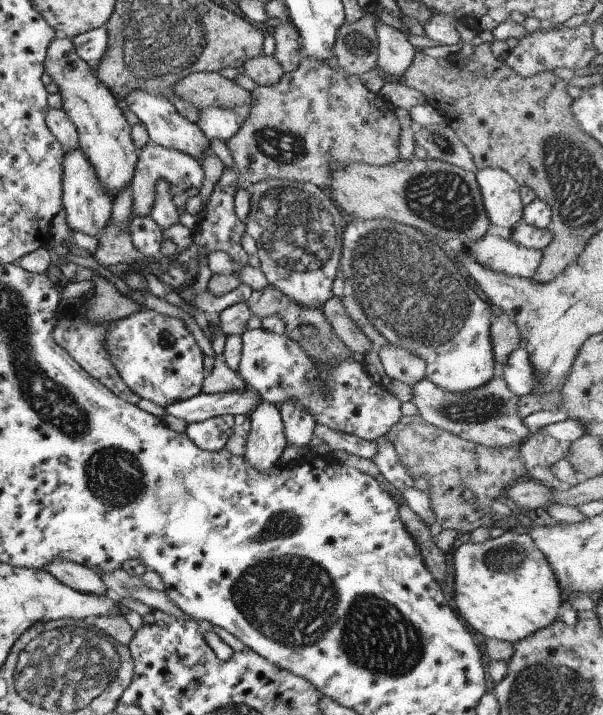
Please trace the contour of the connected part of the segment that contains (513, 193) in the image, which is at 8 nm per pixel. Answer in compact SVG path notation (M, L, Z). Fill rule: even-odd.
M486 167L474 174L482 204L491 225L513 229L522 219L520 187L509 173L498 167Z

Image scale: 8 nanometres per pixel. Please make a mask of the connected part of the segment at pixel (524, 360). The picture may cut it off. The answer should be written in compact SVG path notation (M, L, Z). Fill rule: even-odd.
M519 347L508 354L503 364L496 366L496 375L500 376L507 389L517 397L531 394L536 385L526 351Z

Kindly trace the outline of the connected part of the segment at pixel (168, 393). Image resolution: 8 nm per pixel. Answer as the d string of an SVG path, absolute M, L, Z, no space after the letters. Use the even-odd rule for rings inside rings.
M139 309L124 318L109 322L102 346L119 379L139 399L165 408L200 394L205 378L203 354L179 318Z

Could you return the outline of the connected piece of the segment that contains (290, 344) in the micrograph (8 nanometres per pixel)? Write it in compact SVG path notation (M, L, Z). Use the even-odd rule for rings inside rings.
M246 329L240 334L240 356L236 372L242 382L252 389L261 402L279 406L285 401L296 403L312 420L323 427L343 432L347 435L365 441L375 441L379 436L385 435L402 417L400 405L383 386L373 383L361 360L357 357L335 361L333 366L329 363L316 363L300 348L297 342L285 334L274 334L261 329Z

